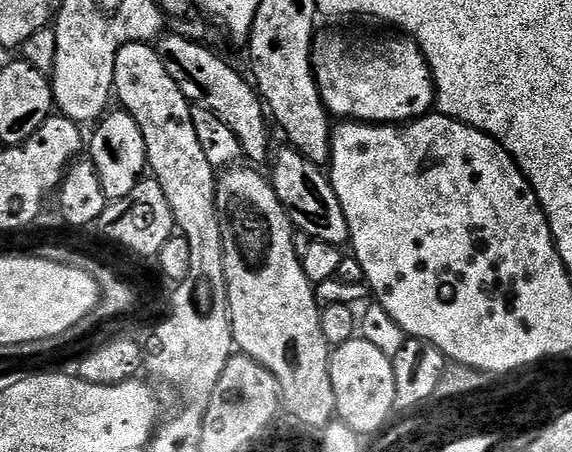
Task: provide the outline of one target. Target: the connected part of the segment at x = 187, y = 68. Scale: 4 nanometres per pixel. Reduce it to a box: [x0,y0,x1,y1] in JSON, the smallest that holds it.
[158,34,273,164]

